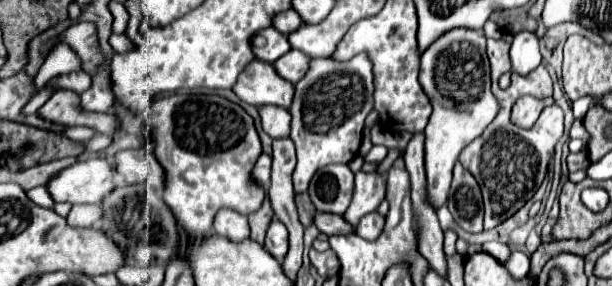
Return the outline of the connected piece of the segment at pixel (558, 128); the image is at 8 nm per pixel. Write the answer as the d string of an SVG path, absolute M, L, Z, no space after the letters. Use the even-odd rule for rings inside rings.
M487 39L487 55L491 63L491 91L499 101L499 113L497 117L489 123L489 127L483 131L481 137L471 141L459 161L463 167L469 169L469 173L477 179L481 193L483 193L483 203L485 203L485 229L493 229L505 219L513 217L539 189L547 175L547 165L553 155L555 143L563 135L563 111L559 107L545 107L541 111L541 117L531 129L521 129L509 121L511 107L513 103L523 97L523 95L533 95L537 99L545 99L553 95L553 81L545 65L539 65L531 75L517 75L511 69L511 59L509 59L509 45L505 41L495 41ZM503 73L511 73L511 87L501 89L497 85L499 77Z

